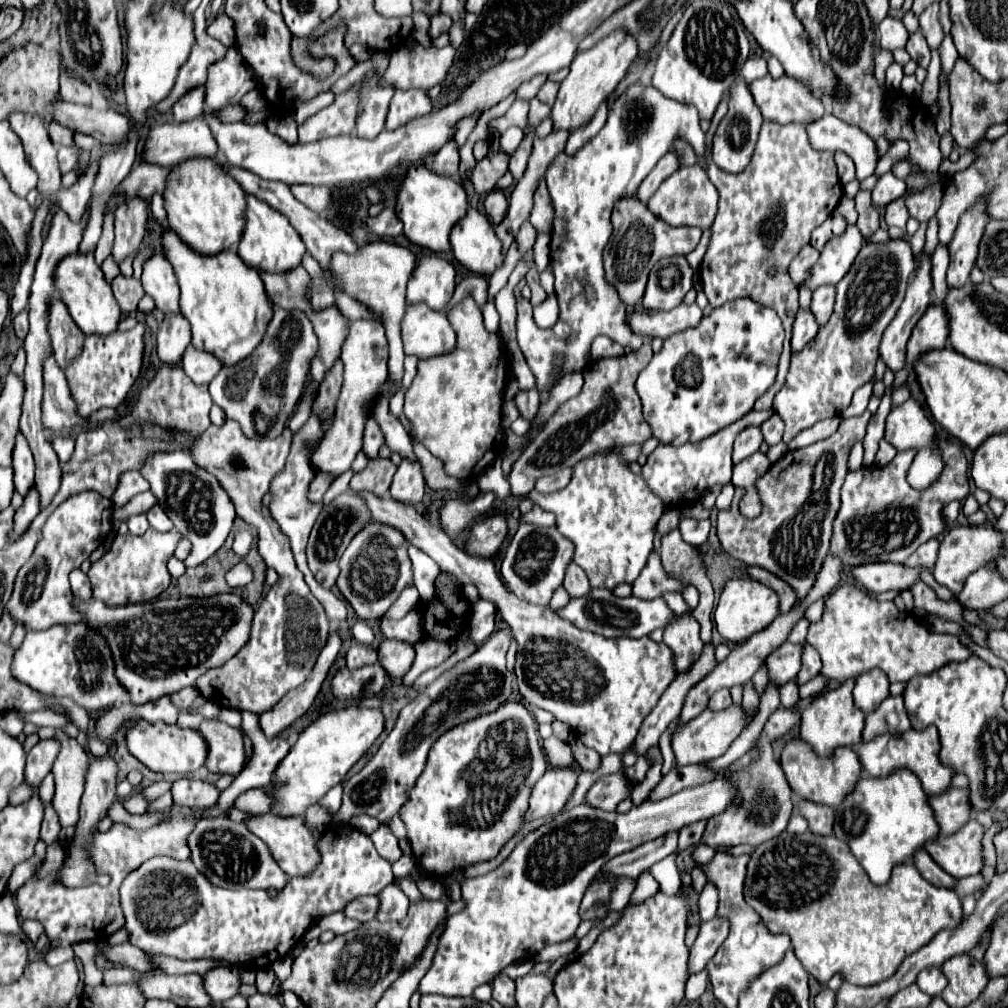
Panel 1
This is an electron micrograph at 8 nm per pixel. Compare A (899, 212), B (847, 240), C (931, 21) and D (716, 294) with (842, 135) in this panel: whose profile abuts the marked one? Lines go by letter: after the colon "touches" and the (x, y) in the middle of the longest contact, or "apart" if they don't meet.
A: apart
B: apart
C: apart
D: touches (810, 143)

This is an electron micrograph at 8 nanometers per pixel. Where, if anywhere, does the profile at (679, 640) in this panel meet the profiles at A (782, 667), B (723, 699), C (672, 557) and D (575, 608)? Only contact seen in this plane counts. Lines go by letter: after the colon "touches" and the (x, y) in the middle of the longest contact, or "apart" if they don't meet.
A: apart
B: apart
C: touches (699, 628)
D: touches (670, 622)

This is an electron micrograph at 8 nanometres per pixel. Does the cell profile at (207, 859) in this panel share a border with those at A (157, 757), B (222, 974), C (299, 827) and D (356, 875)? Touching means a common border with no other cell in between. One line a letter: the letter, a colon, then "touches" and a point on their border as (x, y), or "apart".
A: apart
B: apart
C: touches (267, 849)
D: touches (222, 886)

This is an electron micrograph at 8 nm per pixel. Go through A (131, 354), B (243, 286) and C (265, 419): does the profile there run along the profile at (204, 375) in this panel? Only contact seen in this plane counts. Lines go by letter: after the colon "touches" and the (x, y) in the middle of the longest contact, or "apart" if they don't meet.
A: apart
B: touches (210, 352)
C: touches (216, 375)

